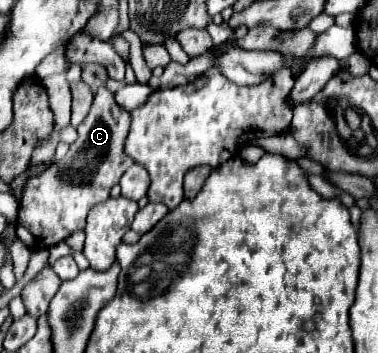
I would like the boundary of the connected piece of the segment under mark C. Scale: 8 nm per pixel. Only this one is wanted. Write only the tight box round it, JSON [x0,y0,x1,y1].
[18,84,134,250]

